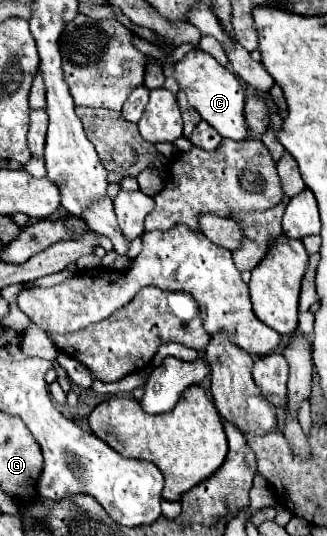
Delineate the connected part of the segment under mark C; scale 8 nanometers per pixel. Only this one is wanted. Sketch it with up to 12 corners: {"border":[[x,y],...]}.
{"border":[[200,48],[172,68],[224,138],[248,138],[238,78]]}

